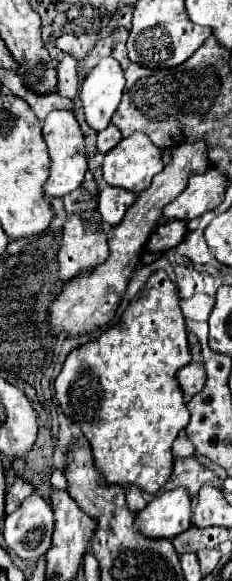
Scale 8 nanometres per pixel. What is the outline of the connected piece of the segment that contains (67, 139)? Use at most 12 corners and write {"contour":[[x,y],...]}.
{"contour":[[55,110],[43,124],[51,174],[47,198],[83,184],[89,168],[73,110]]}

